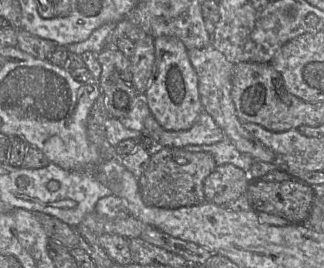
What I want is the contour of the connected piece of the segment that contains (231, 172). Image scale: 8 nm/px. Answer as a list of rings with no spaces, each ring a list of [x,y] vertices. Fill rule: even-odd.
[[[232,164],[216,166],[204,180],[205,202],[226,206],[229,202],[245,195],[249,183],[249,174],[242,169]]]

